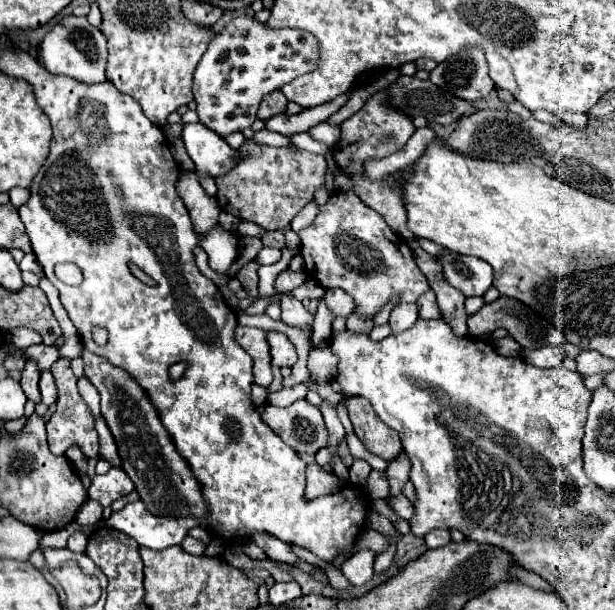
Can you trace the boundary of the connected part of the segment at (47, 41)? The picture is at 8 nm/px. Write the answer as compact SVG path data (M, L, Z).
M66 16L62 18L42 40L38 46L38 56L42 58L42 64L52 74L68 74L80 82L104 82L104 70L106 70L106 38L102 32L92 26L86 16Z

